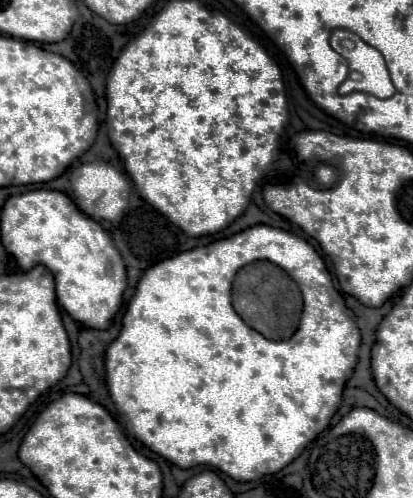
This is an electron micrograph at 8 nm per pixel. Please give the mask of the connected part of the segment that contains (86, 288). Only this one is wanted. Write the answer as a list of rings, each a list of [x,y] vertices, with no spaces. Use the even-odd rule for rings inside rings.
[[[33,190],[7,198],[1,210],[1,242],[5,250],[9,250],[9,254],[15,256],[21,270],[31,270],[35,264],[45,264],[51,270],[57,284],[57,302],[73,320],[99,330],[105,330],[109,326],[111,318],[121,306],[121,298],[127,288],[125,266],[110,234],[107,234],[93,218],[87,218],[71,202],[69,196],[57,190]]]

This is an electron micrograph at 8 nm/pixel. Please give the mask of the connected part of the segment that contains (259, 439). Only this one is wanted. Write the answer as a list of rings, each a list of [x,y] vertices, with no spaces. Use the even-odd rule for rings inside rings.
[[[257,224],[257,226],[245,228],[243,232],[237,232],[229,238],[215,240],[209,246],[199,246],[199,248],[181,252],[181,254],[167,258],[167,260],[151,266],[149,270],[145,270],[145,274],[141,276],[141,280],[135,288],[135,294],[129,302],[129,308],[123,316],[123,328],[105,352],[107,386],[109,386],[111,398],[115,402],[116,421],[122,426],[125,433],[129,426],[131,433],[135,434],[135,438],[139,442],[143,442],[149,450],[157,452],[159,456],[167,458],[169,462],[173,462],[179,468],[193,468],[199,464],[209,464],[209,466],[215,466],[221,472],[229,474],[235,480],[249,482],[249,480],[257,480],[265,474],[275,474],[281,468],[285,468],[289,462],[293,462],[301,454],[301,450],[319,432],[323,432],[329,426],[331,416],[339,408],[343,386],[345,386],[347,378],[353,374],[353,368],[357,364],[359,344],[361,344],[361,336],[359,336],[357,324],[348,313],[343,295],[334,287],[331,274],[327,272],[323,258],[315,252],[315,248],[291,232],[285,232],[285,230],[279,230],[273,226],[265,226],[265,224]]]

